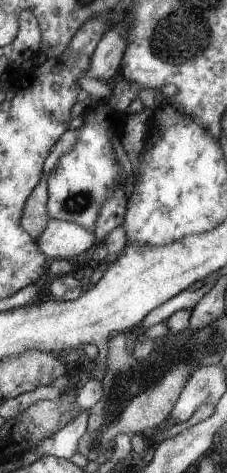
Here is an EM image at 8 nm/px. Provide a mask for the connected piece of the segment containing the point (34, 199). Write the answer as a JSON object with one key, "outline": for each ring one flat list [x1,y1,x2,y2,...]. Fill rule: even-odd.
{"outline":[[43,174,26,200,21,217,22,227,36,240,45,225,51,220,47,210,47,177]]}

